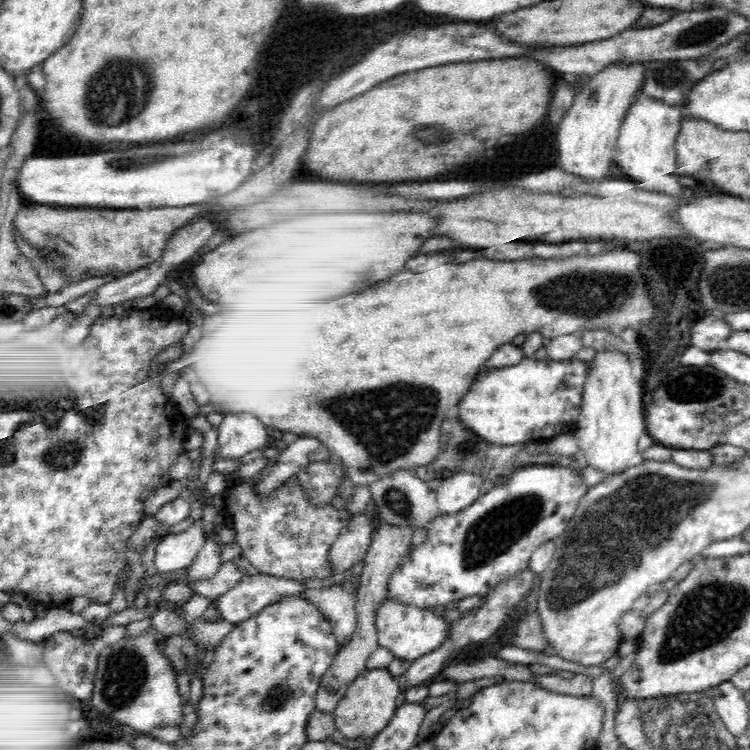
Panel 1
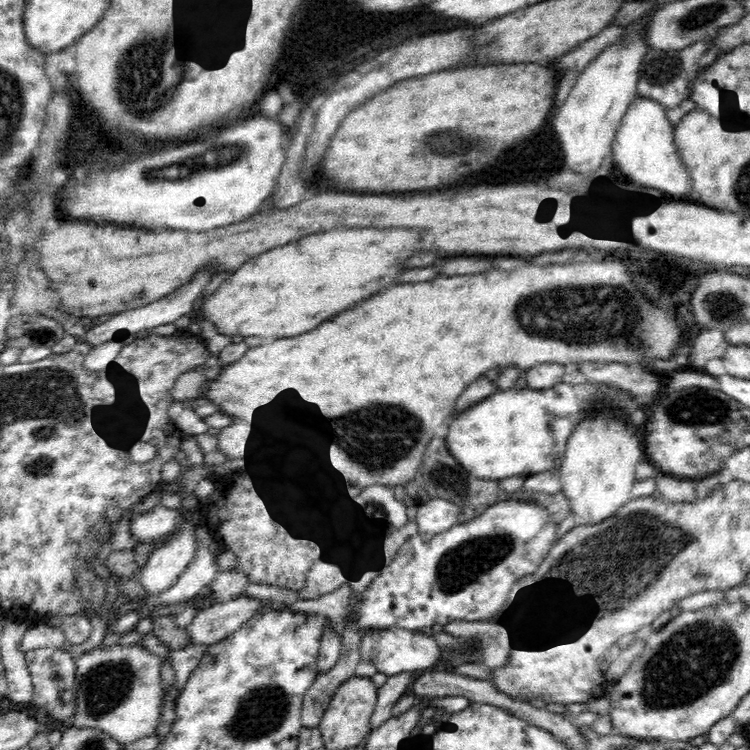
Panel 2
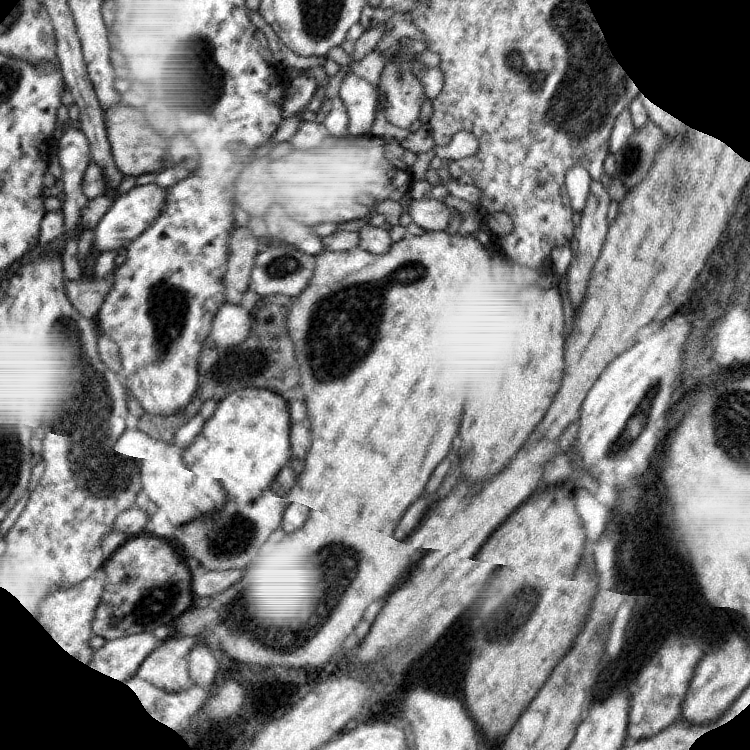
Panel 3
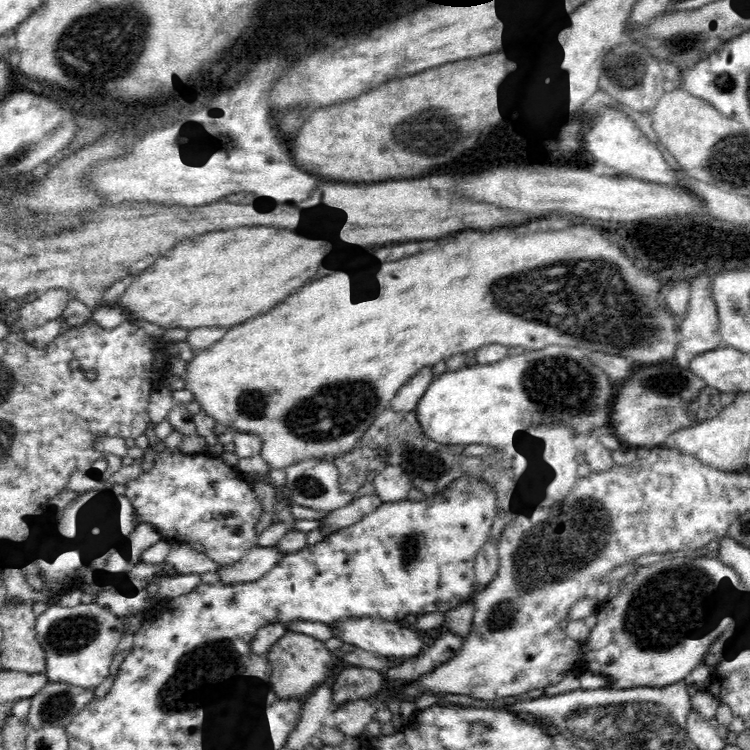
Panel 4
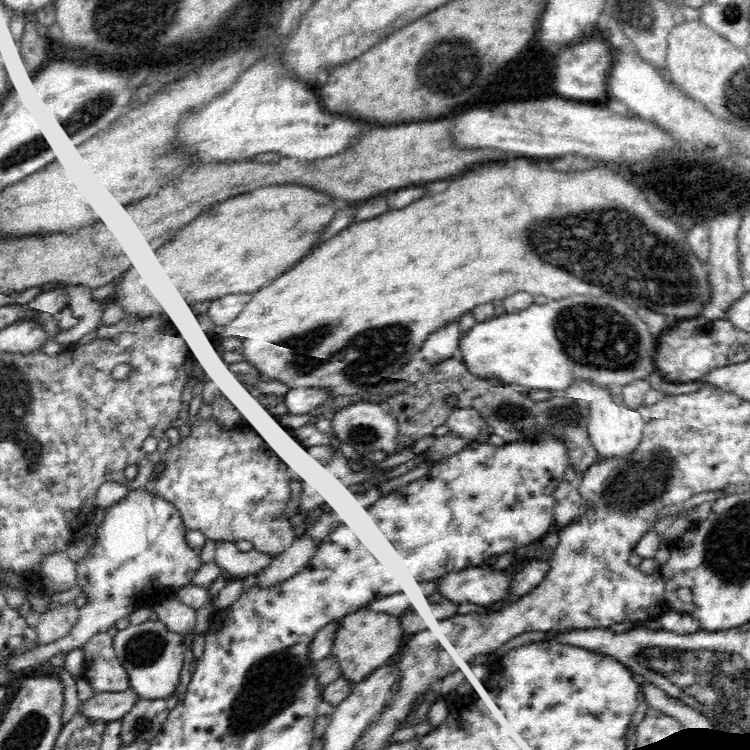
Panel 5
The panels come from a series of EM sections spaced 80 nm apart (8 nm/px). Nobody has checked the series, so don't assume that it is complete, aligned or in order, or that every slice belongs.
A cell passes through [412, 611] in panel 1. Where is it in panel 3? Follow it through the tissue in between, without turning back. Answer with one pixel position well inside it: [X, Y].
[135, 209]

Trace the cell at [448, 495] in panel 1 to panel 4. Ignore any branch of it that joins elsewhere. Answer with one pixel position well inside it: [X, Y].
[391, 484]

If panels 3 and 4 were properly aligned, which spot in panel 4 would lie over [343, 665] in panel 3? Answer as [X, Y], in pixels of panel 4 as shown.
[572, 220]

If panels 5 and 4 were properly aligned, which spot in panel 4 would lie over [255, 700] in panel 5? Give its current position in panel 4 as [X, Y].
[186, 684]

